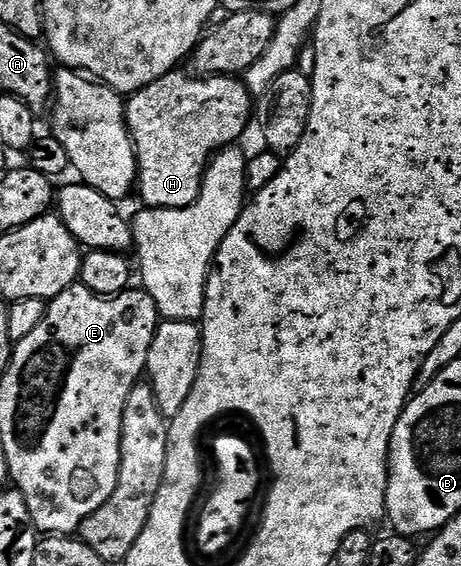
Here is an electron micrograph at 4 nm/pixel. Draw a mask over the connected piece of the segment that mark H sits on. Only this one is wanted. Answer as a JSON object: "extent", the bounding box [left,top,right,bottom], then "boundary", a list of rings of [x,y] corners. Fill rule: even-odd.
{"extent":[126,71,254,209],"boundary":[[[181,71],[167,73],[154,83],[131,94],[126,101],[128,131],[136,149],[136,183],[138,194],[149,209],[190,207],[202,191],[204,176],[212,158],[222,149],[235,146],[248,129],[248,116],[254,113],[254,95],[236,75],[212,75],[191,81]]]}

